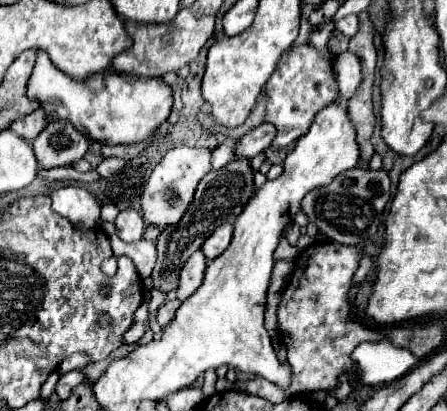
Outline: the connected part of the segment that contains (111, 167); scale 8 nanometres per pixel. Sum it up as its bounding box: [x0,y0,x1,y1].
[97,158,125,178]

